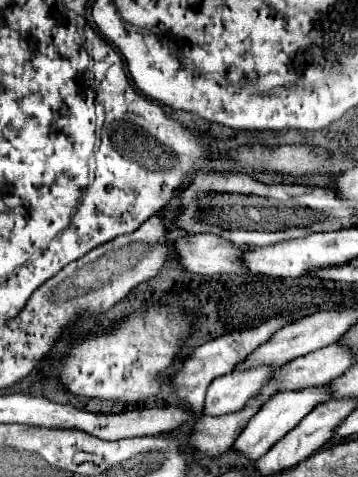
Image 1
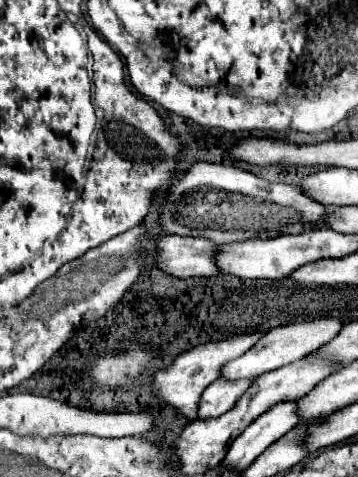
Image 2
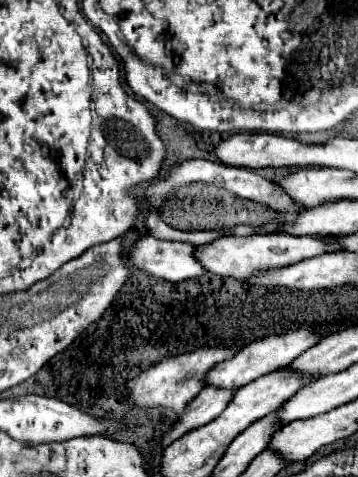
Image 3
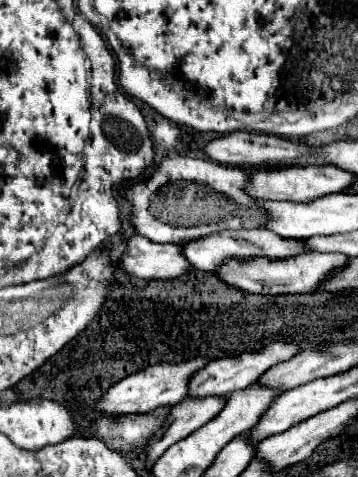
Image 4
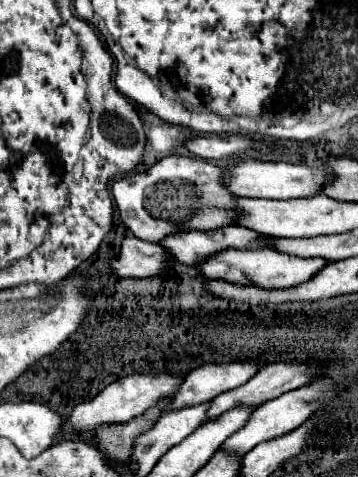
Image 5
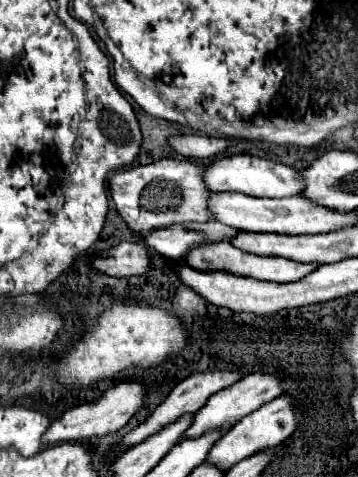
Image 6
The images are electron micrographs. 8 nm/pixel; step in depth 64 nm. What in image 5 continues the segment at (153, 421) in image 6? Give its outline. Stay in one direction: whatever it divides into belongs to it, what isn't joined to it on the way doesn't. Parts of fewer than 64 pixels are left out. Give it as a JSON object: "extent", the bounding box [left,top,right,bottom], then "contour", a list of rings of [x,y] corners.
{"extent":[170,362,264,410],"contour":[[[228,362],[196,368],[186,376],[180,392],[172,400],[170,410],[214,400],[222,392],[246,384],[262,366],[264,364],[258,362]]]}

